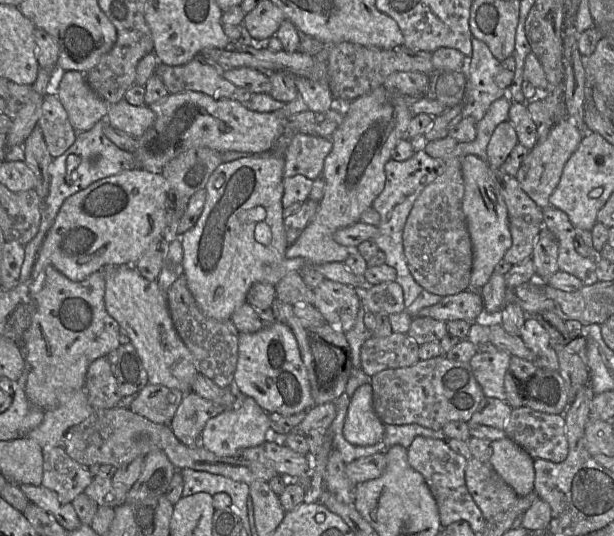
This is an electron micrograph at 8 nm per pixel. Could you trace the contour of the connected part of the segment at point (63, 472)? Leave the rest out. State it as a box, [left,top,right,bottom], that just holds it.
[42,446,94,503]

